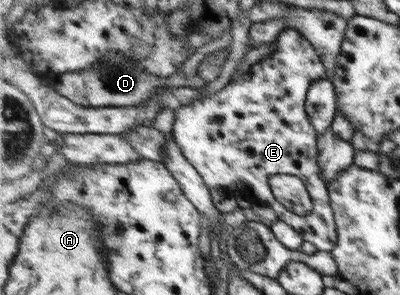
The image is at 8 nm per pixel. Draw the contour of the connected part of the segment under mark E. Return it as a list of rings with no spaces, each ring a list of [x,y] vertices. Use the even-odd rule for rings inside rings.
[[[288,28],[285,31],[282,31],[282,34],[279,35],[279,37],[272,44],[274,50],[271,55],[268,55],[266,59],[252,65],[246,74],[241,76],[233,75],[232,79],[229,81],[229,84],[219,92],[208,94],[203,92],[204,87],[196,88],[201,97],[199,99],[194,99],[188,106],[183,106],[175,110],[175,121],[173,121],[172,135],[175,141],[182,147],[182,150],[188,157],[189,161],[204,177],[205,183],[209,186],[209,191],[213,191],[213,189],[219,189],[219,191],[224,191],[226,193],[230,191],[235,193],[235,196],[240,194],[244,198],[245,202],[248,200],[256,200],[259,203],[263,203],[276,212],[279,220],[291,224],[291,227],[294,227],[301,235],[303,235],[304,241],[310,241],[313,243],[313,245],[316,245],[318,251],[331,252],[335,249],[335,246],[338,243],[338,225],[335,219],[334,208],[331,207],[330,189],[328,187],[328,183],[322,178],[322,171],[320,170],[318,164],[319,134],[317,134],[317,130],[313,128],[313,124],[311,124],[311,117],[306,110],[307,97],[309,95],[309,91],[311,90],[311,86],[313,86],[315,82],[325,80],[327,78],[327,69],[325,69],[325,65],[323,65],[323,61],[321,57],[319,57],[319,53],[316,53],[316,47],[296,29]],[[277,174],[296,175],[304,181],[314,206],[309,214],[299,215],[293,213],[290,209],[285,208],[275,198],[275,195],[271,189],[270,177]]]

